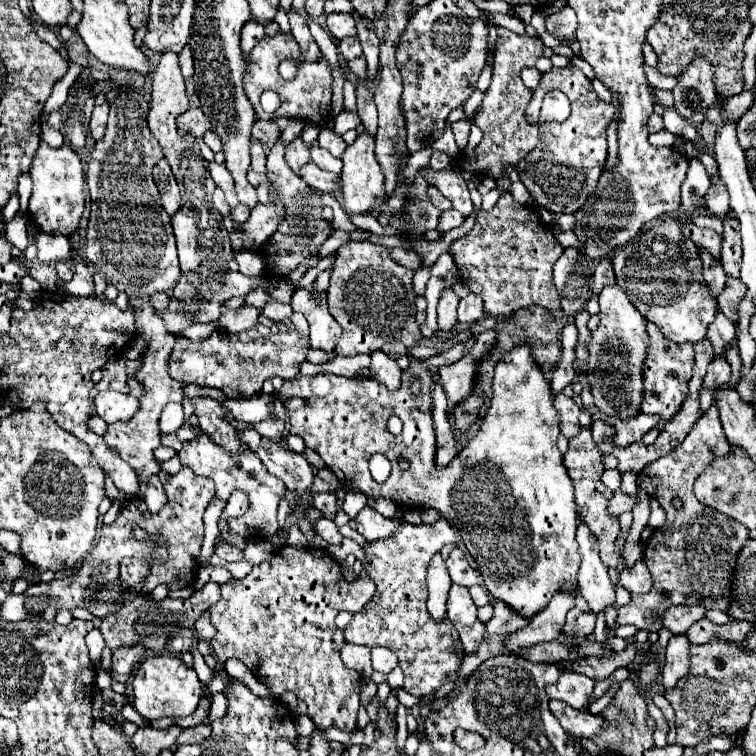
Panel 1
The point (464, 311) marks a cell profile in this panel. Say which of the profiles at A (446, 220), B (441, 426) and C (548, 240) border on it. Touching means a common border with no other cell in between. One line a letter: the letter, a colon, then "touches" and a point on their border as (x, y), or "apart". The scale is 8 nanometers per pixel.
A: apart
B: apart
C: touches (482, 300)

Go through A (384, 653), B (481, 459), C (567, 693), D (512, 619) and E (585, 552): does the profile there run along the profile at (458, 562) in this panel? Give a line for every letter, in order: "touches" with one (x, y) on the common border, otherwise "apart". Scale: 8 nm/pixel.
A: apart
B: touches (479, 576)
C: apart
D: apart
E: apart

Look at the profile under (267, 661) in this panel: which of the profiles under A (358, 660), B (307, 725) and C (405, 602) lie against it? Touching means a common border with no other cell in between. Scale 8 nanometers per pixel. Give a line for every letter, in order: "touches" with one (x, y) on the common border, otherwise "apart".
A: touches (348, 666)
B: touches (311, 720)
C: touches (373, 593)

